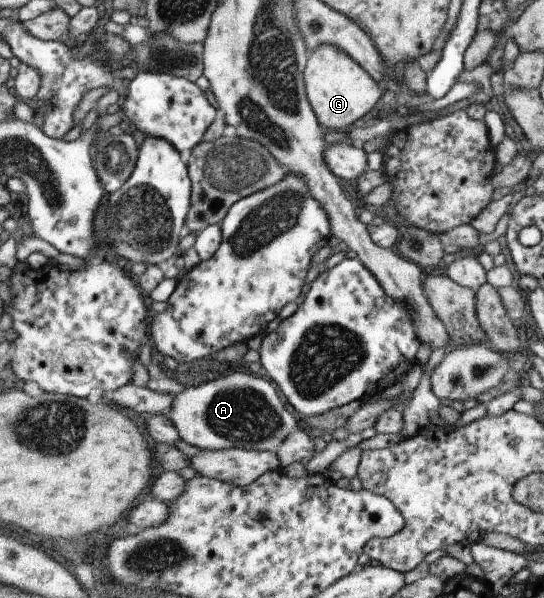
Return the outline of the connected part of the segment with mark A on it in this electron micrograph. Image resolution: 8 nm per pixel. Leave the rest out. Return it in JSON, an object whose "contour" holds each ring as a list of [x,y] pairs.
{"contour":[[[235,371],[202,383],[196,387],[189,387],[172,396],[168,411],[168,420],[174,425],[181,440],[201,450],[245,449],[254,451],[274,452],[283,439],[287,439],[299,429],[300,421],[285,409],[277,391],[271,387],[267,378],[247,375],[243,371]]]}

